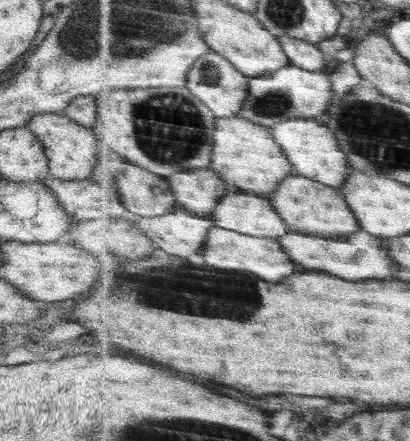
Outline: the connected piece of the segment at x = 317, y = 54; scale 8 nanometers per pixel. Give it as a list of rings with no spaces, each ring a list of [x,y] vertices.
[[[289,36],[280,40],[286,54],[289,54],[292,64],[301,66],[306,70],[322,71],[331,58],[316,43]]]

